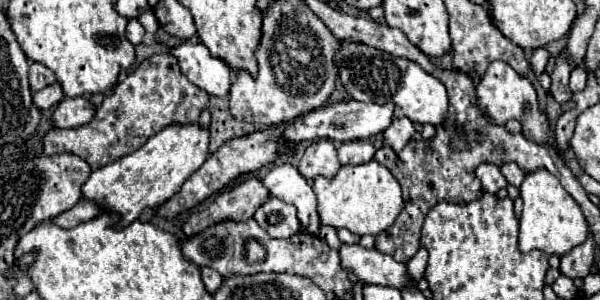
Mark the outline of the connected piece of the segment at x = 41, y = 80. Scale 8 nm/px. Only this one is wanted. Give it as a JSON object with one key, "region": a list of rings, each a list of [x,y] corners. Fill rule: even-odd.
{"region":[[[33,62],[29,66],[29,82],[31,82],[31,90],[37,92],[37,90],[43,90],[45,86],[51,86],[53,82],[57,82],[57,78],[47,66]]]}

